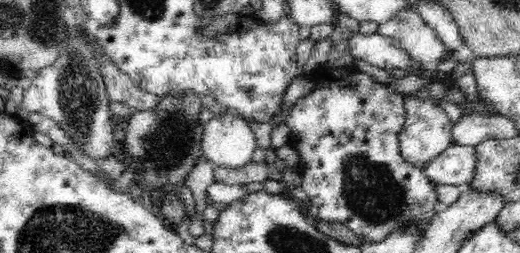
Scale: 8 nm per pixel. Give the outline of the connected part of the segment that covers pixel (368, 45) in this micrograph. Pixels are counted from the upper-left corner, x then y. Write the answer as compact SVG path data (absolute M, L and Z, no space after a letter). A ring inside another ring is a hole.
M357 32L349 38L347 44L349 54L353 58L358 58L363 62L369 62L373 66L386 70L400 68L405 71L414 63L406 50L399 48L399 45L390 37L381 34L364 36Z

